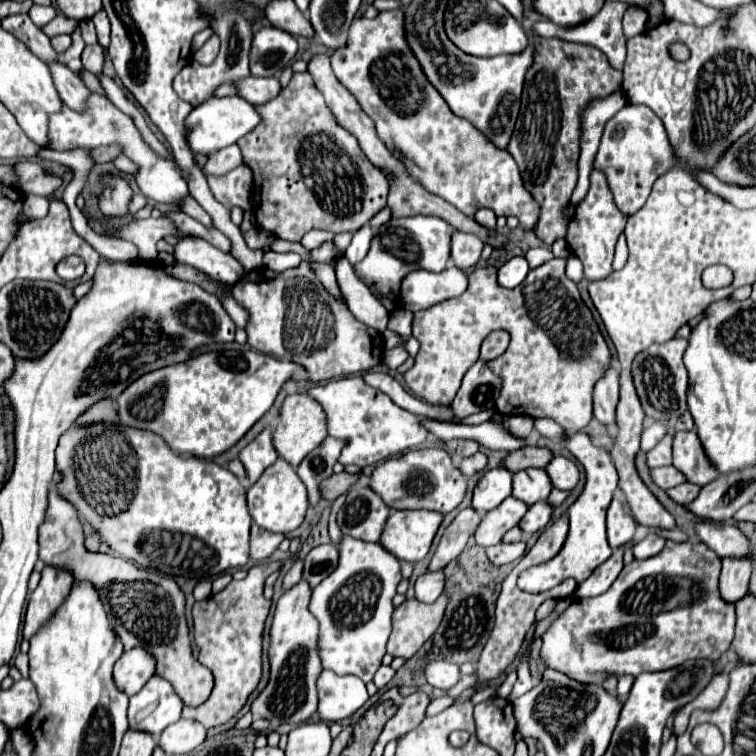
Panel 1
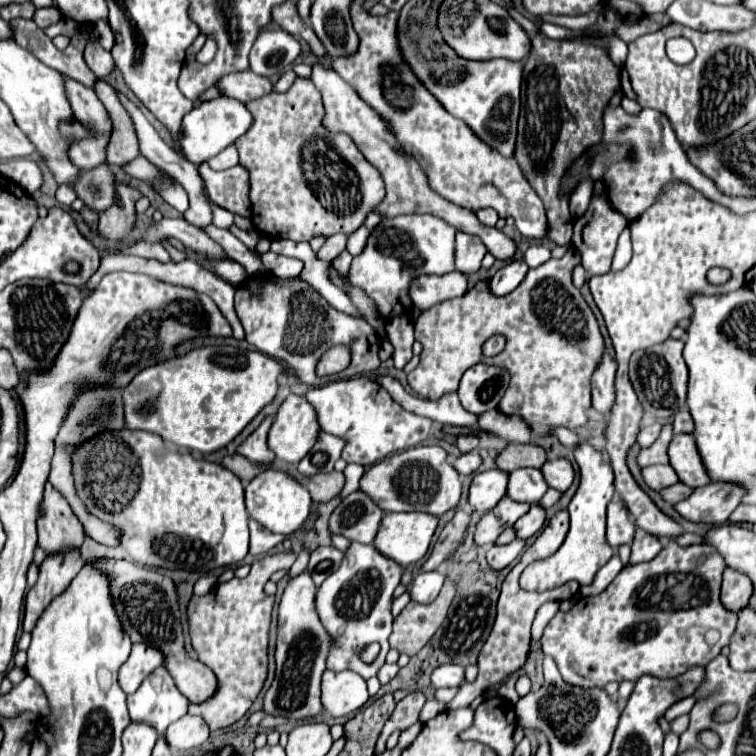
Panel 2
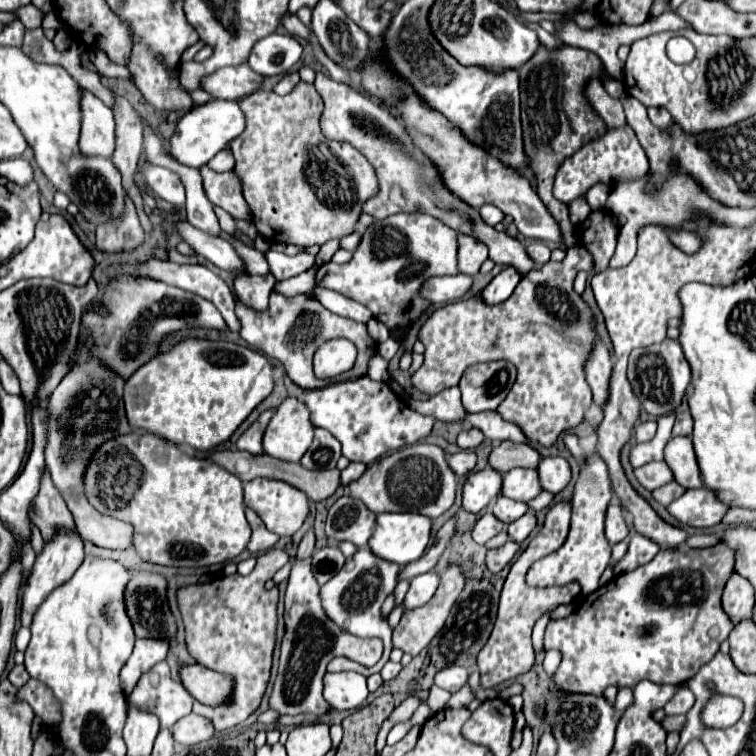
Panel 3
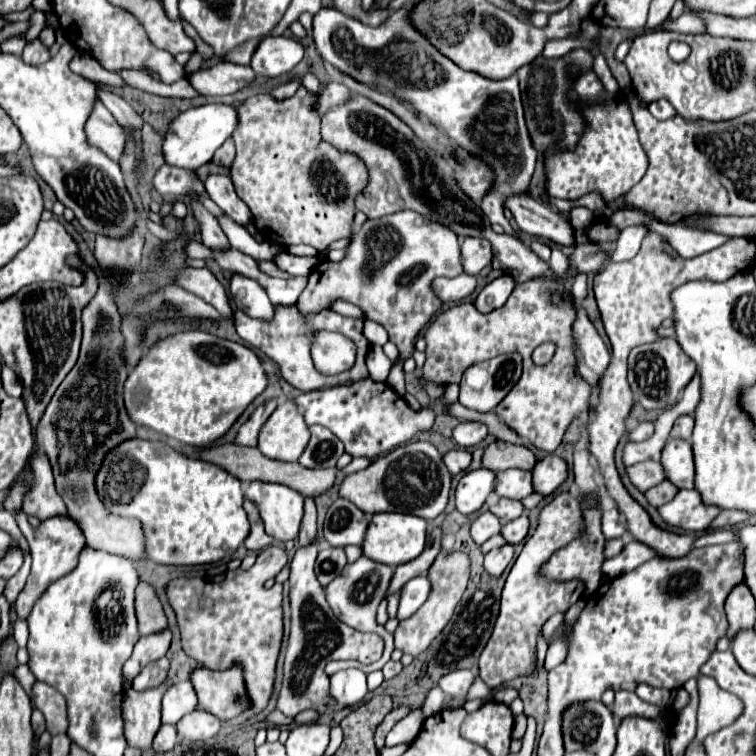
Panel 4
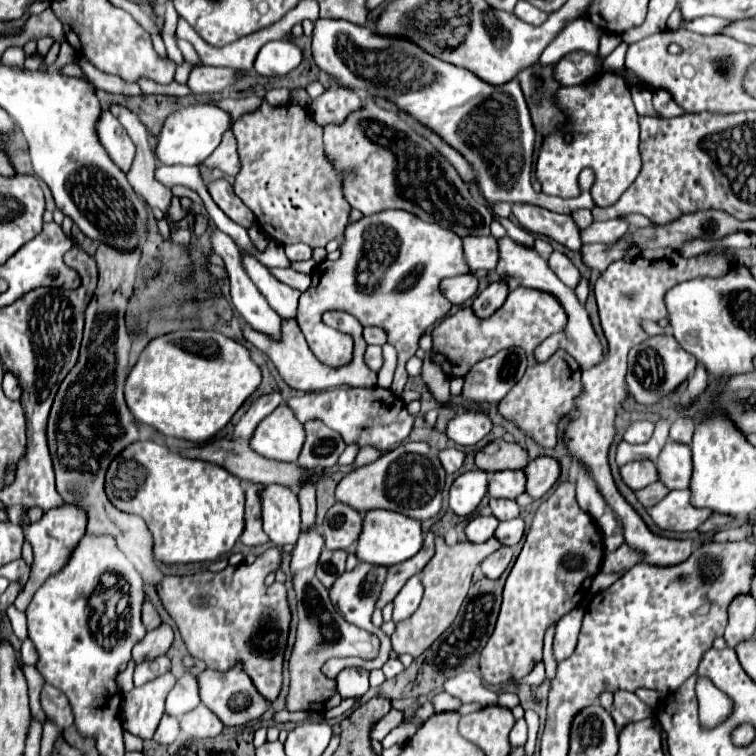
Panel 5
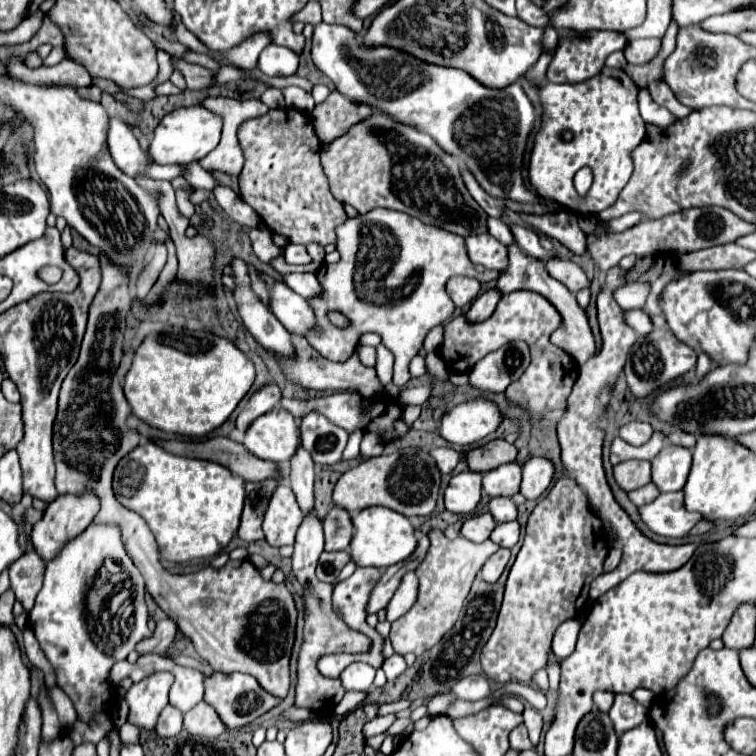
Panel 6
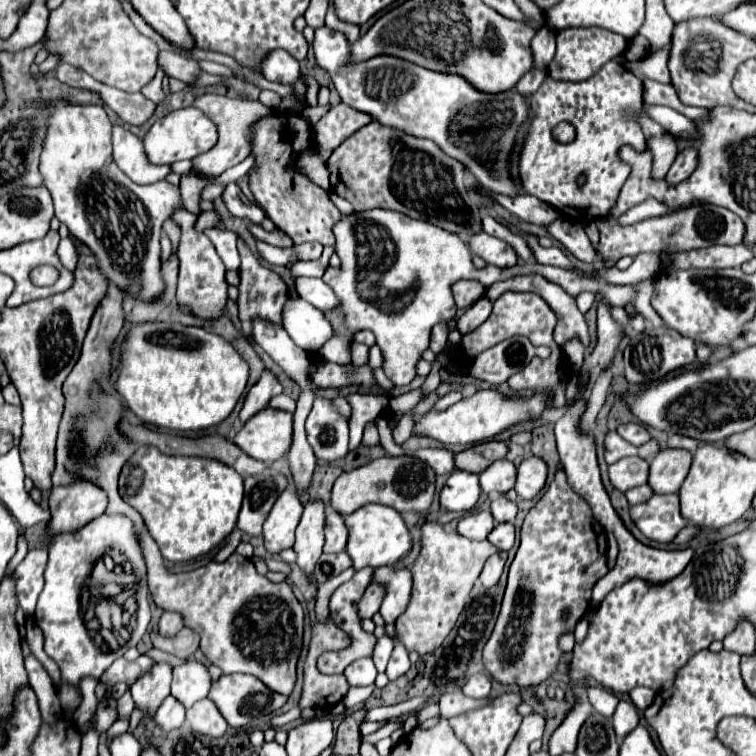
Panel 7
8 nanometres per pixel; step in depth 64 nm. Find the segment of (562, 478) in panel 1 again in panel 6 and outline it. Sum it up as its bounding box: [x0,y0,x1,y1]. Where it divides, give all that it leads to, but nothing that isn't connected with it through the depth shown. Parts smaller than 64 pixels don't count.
[520,458,554,500]

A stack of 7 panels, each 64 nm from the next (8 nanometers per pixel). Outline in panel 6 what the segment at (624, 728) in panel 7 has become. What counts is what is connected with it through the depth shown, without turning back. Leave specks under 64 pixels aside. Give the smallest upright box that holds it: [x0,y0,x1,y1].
[610,694,648,734]

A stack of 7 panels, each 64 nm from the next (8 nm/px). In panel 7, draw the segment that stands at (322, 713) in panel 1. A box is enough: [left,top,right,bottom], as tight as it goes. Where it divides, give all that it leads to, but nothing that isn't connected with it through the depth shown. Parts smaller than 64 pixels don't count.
[344,660,376,686]

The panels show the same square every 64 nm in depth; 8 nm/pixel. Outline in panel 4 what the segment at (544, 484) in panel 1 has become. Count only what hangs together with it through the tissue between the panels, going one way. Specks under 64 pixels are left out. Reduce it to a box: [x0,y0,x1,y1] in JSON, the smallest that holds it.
[494,470,534,500]

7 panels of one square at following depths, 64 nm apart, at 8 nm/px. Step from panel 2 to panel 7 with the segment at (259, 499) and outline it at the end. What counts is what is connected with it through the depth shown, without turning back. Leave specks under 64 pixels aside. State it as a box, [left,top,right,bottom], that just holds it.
[264,486,302,554]

